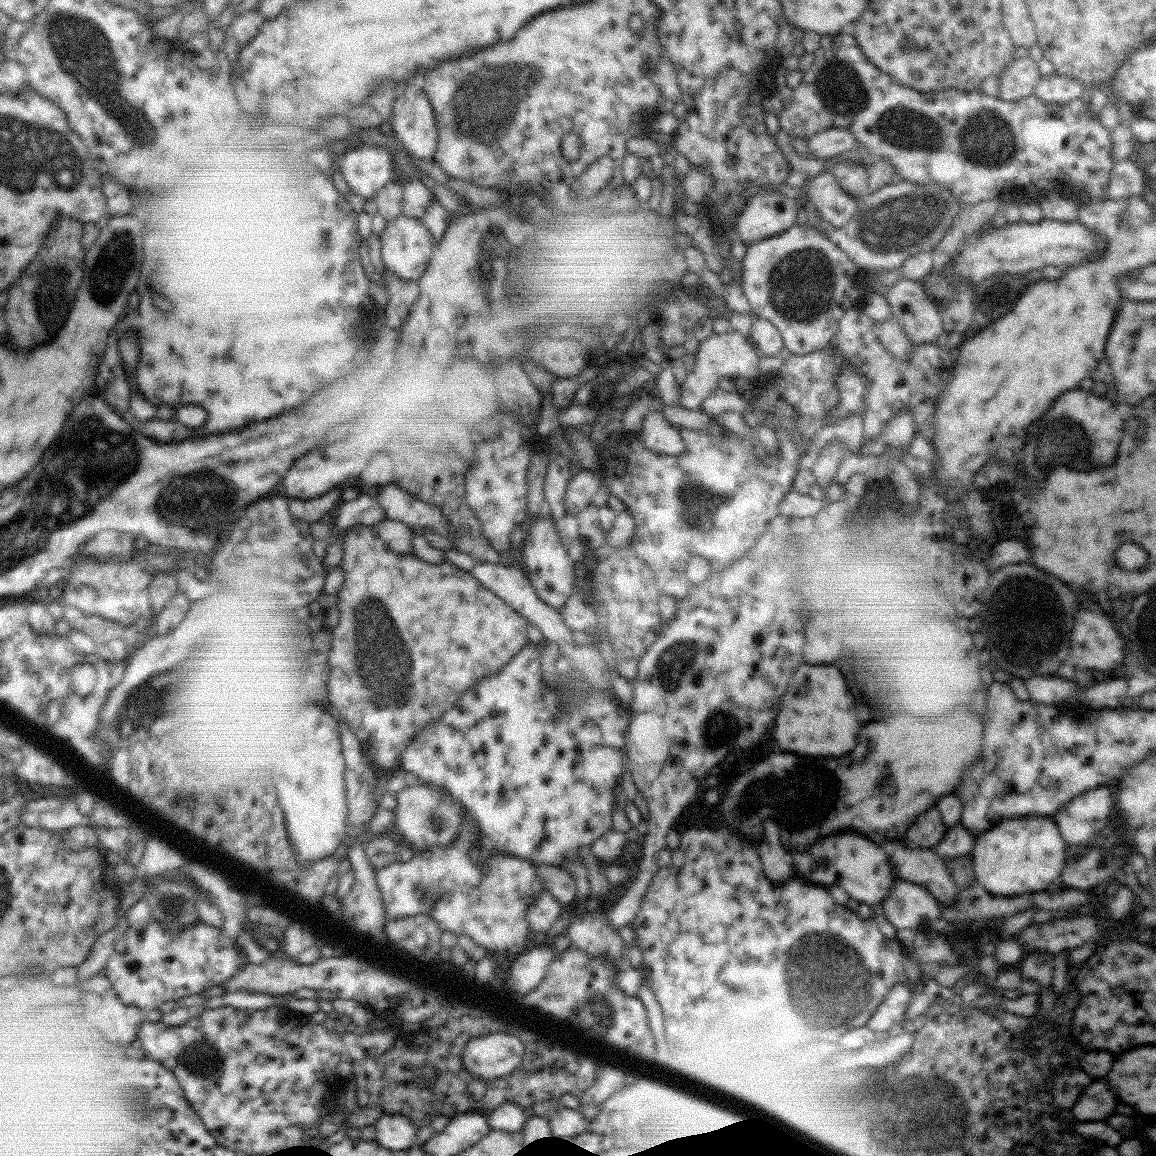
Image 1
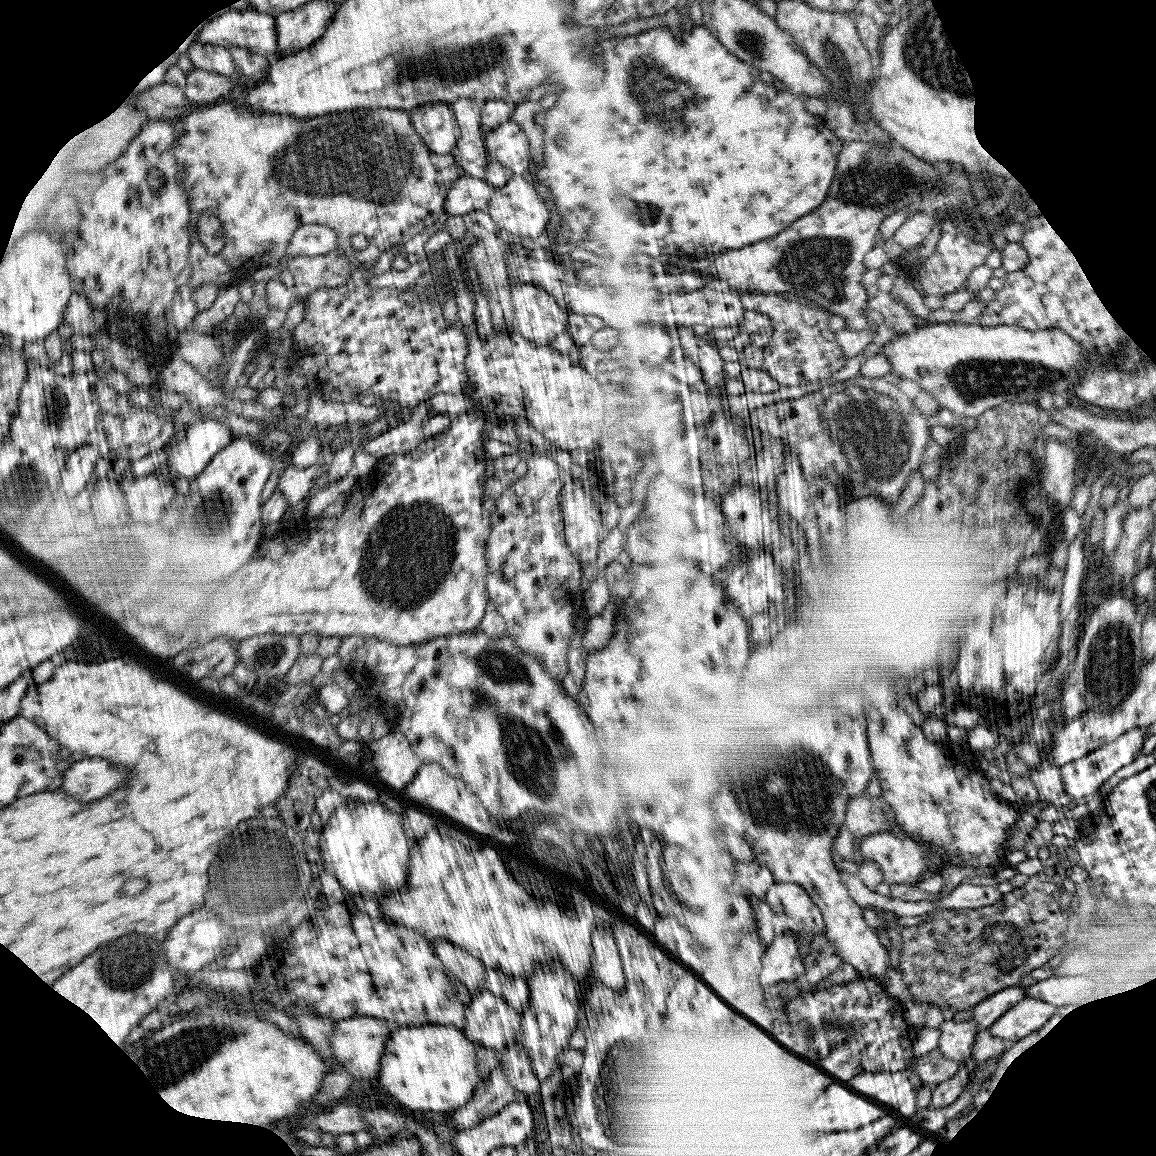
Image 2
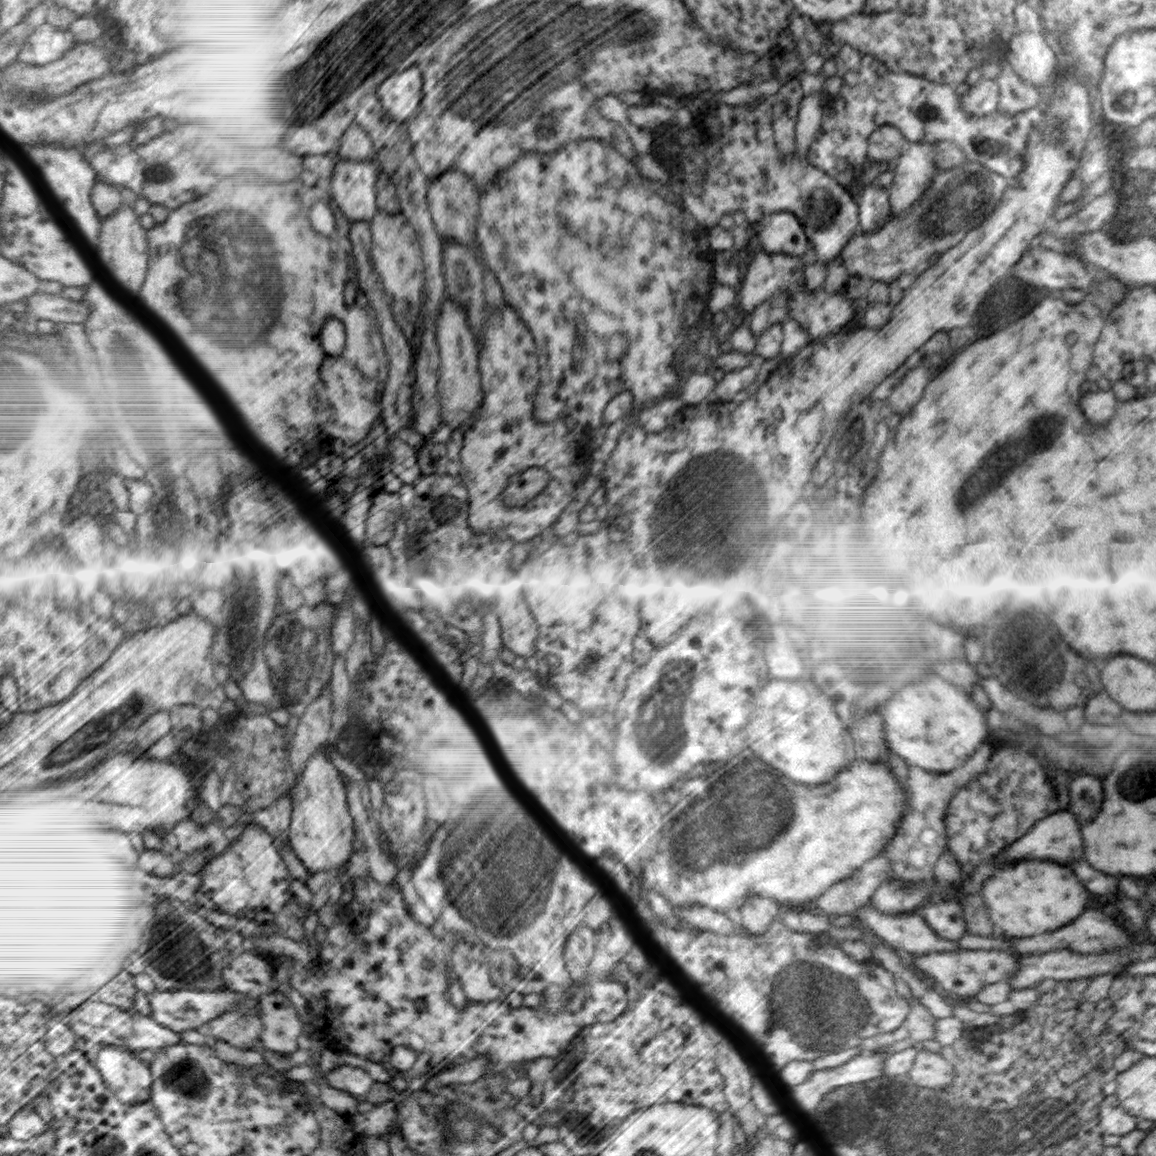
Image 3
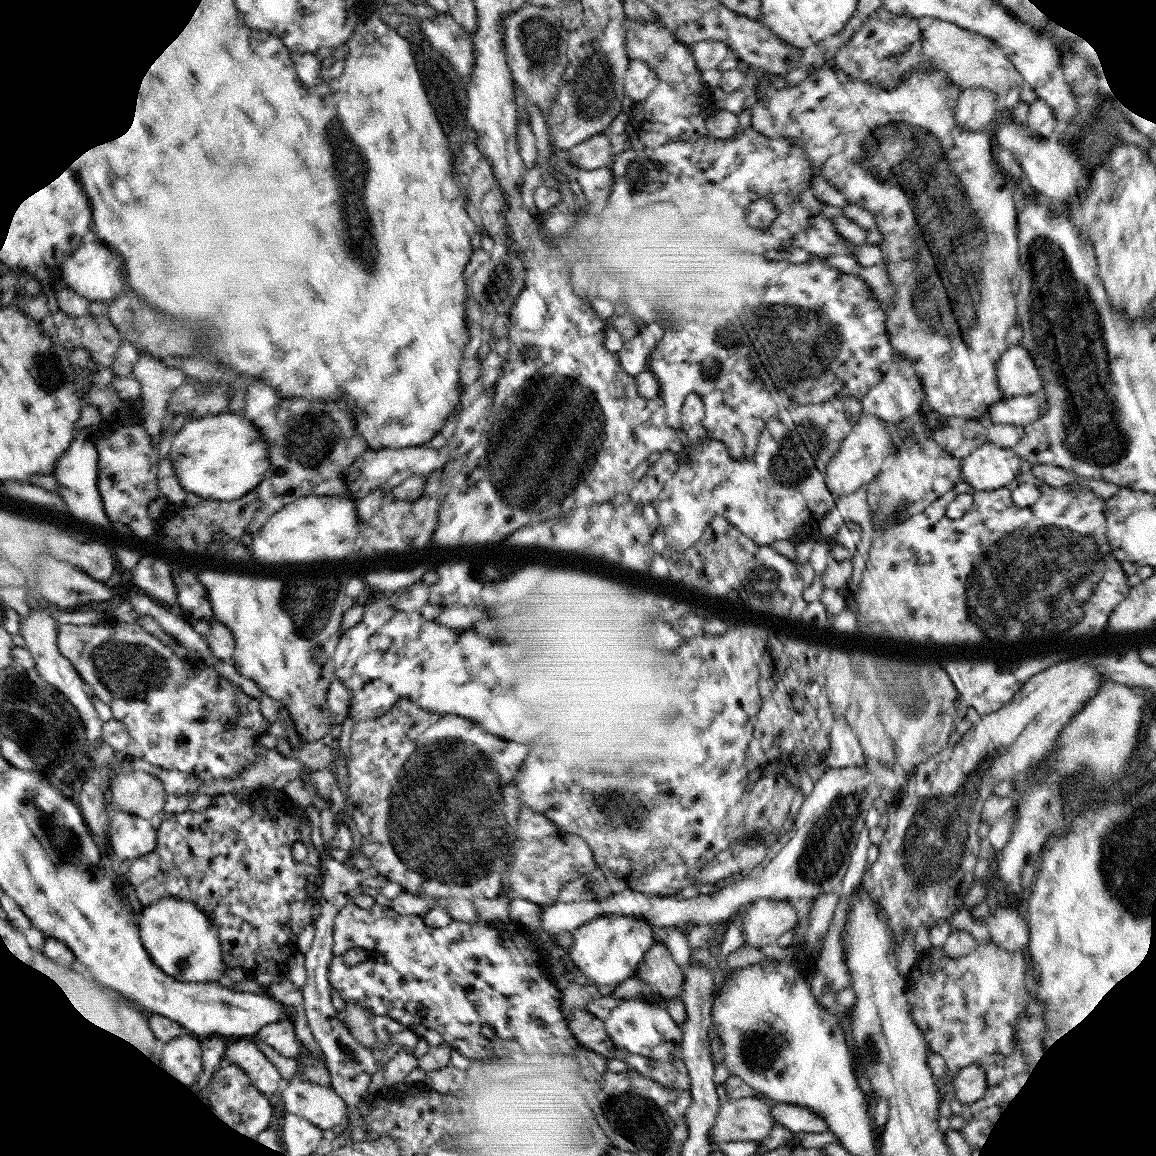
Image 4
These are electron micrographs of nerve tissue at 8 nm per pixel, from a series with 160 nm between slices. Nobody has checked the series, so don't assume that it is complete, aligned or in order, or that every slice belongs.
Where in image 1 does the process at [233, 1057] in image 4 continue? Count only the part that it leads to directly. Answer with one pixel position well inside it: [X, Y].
[501, 1150]

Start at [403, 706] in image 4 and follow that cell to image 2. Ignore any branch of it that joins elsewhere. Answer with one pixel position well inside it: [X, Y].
[787, 789]

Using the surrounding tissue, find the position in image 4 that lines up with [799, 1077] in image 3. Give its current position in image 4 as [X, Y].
[107, 733]

